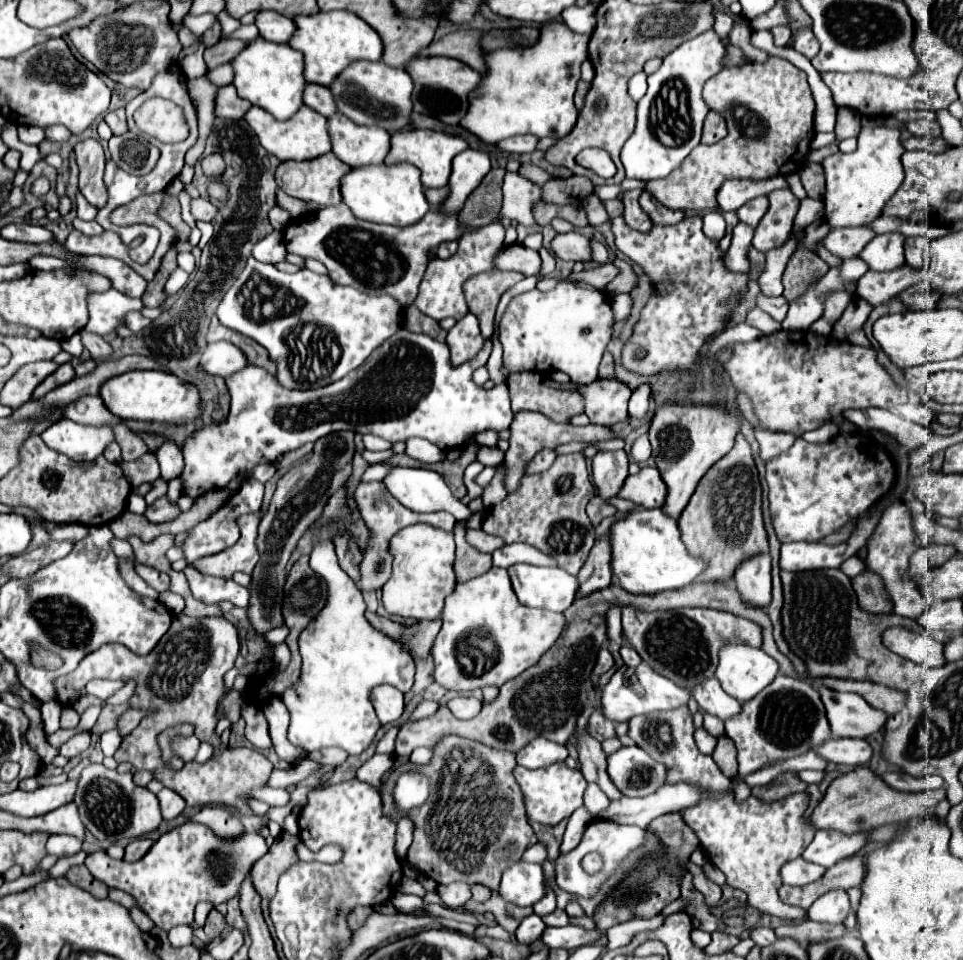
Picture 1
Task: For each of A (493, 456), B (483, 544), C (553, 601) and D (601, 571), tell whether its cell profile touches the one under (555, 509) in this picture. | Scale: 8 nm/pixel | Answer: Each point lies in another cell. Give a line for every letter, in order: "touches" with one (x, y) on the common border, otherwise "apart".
A: apart
B: touches (495, 535)
C: touches (566, 570)
D: touches (587, 558)

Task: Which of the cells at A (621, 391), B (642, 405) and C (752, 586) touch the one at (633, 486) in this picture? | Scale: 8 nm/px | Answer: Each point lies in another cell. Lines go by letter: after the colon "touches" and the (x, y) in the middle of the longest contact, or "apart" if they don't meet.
A: apart
B: apart
C: apart

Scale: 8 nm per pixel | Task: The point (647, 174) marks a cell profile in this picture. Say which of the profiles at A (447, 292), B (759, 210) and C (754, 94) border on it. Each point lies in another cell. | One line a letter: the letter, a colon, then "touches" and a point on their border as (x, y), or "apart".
A: apart
B: apart
C: touches (678, 167)

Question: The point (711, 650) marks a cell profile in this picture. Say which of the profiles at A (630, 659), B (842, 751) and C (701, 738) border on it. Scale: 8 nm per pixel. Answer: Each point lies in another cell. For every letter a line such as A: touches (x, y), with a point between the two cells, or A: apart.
A: touches (637, 653)
B: apart
C: apart

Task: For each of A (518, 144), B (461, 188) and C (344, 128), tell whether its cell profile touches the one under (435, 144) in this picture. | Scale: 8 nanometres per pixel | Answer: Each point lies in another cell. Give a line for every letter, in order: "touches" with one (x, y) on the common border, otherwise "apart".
A: apart
B: touches (451, 165)
C: touches (389, 150)

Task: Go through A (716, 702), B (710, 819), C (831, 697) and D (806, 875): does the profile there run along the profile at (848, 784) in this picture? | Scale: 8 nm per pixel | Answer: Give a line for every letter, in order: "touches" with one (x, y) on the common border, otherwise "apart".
A: apart
B: touches (811, 825)
C: apart
D: apart

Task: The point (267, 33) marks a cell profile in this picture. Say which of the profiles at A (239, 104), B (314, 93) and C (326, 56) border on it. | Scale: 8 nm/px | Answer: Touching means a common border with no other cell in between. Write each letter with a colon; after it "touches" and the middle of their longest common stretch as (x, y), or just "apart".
A: apart
B: apart
C: touches (296, 30)

